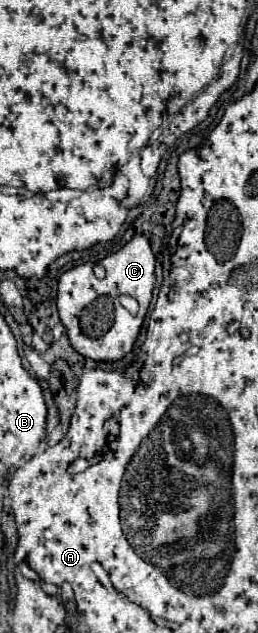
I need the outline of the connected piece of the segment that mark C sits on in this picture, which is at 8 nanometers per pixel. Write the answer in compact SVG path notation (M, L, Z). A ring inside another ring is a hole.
M135 235L121 251L98 262L105 268L105 279L97 279L93 273L94 263L73 267L59 277L57 309L61 323L65 325L71 347L93 361L119 361L135 345L145 313L151 303L155 287L155 255L145 235ZM119 295L131 295L139 303L139 313L133 317L119 303Z

